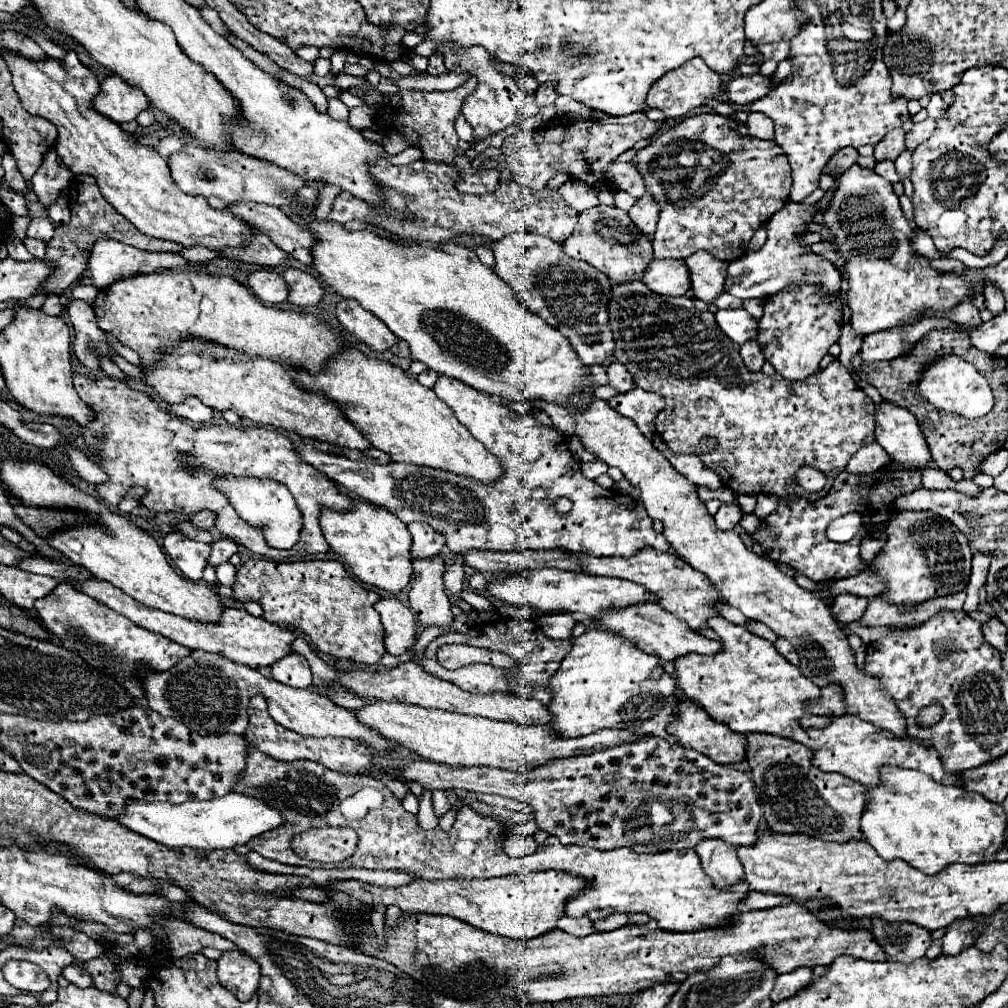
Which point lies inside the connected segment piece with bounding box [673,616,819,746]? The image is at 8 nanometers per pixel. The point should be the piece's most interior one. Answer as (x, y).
(749, 685)

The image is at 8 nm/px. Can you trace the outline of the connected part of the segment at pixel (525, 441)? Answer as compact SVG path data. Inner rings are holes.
M439 376L433 390L455 412L459 422L499 458L503 474L495 482L483 484L447 470L405 462L363 464L325 454L303 438L295 440L293 448L319 472L343 484L359 498L385 506L405 524L425 522L433 526L445 536L447 548L455 554L463 550L563 548L591 556L631 556L645 546L661 552L671 548L665 536L653 530L653 520L639 500L613 488L605 490L579 472L581 462L571 454L561 432L545 428L533 416L521 416L497 398L479 394L479 390L449 376ZM559 496L567 496L573 502L569 514L559 514L553 508Z

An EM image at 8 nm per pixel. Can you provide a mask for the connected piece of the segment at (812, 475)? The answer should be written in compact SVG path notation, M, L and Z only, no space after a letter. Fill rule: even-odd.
M801 466L795 480L805 492L819 492L825 486L825 474L813 466Z

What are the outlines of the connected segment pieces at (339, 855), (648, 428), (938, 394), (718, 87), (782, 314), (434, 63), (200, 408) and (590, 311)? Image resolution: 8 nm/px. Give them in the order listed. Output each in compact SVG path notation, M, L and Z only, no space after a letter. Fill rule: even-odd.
M323 828L309 830L293 838L293 850L309 860L335 862L355 852L357 838L351 828Z
M633 388L625 394L613 396L607 404L621 416L631 418L649 440L655 438L653 418L665 406L665 402L663 402L663 398L659 398L659 394L651 394L641 388Z
M945 354L941 358L927 362L915 390L933 408L955 412L965 418L981 418L993 408L993 394L987 380L975 370L973 364L967 364L963 358L955 354Z
M691 58L683 66L667 72L661 76L649 90L647 94L647 106L649 108L659 108L667 114L667 118L683 118L689 110L701 106L705 98L715 98L723 90L721 76L713 72L701 58Z
M791 284L783 288L765 302L765 312L759 320L757 342L765 354L765 360L771 362L775 372L785 380L805 380L815 370L819 370L821 358L827 354L829 346L839 340L839 316L839 308L823 300L815 286Z
M433 54L431 58L429 58L429 66L427 66L427 74L445 74L445 72L449 72L447 68L445 68L445 62L443 62L443 56L439 56L439 54Z
M185 398L183 402L179 404L171 404L169 406L169 412L173 412L175 416L181 416L181 418L187 418L191 422L209 422L213 418L213 410L209 406L205 406L199 398Z
M509 234L493 244L497 276L503 278L517 294L517 298L547 324L555 326L573 346L581 364L605 364L613 362L613 342L599 342L601 328L605 328L607 314L607 290L611 282L605 274L599 274L591 264L573 260L563 254L561 244L535 236L535 234Z

